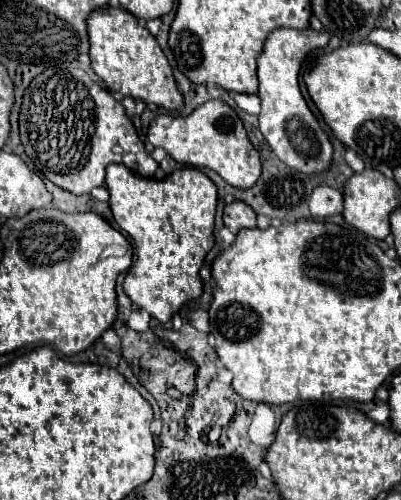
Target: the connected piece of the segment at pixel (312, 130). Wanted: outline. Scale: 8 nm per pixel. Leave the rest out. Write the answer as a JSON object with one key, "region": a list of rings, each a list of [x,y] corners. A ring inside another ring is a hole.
{"region":[[[280,28],[274,30],[266,44],[264,52],[258,58],[258,96],[262,100],[262,112],[260,112],[260,132],[270,144],[272,152],[292,170],[300,170],[304,174],[324,174],[332,166],[332,142],[328,134],[320,128],[316,116],[310,112],[298,84],[298,74],[302,68],[304,58],[328,44],[326,32],[314,32],[308,30],[292,30],[292,28]]]}

